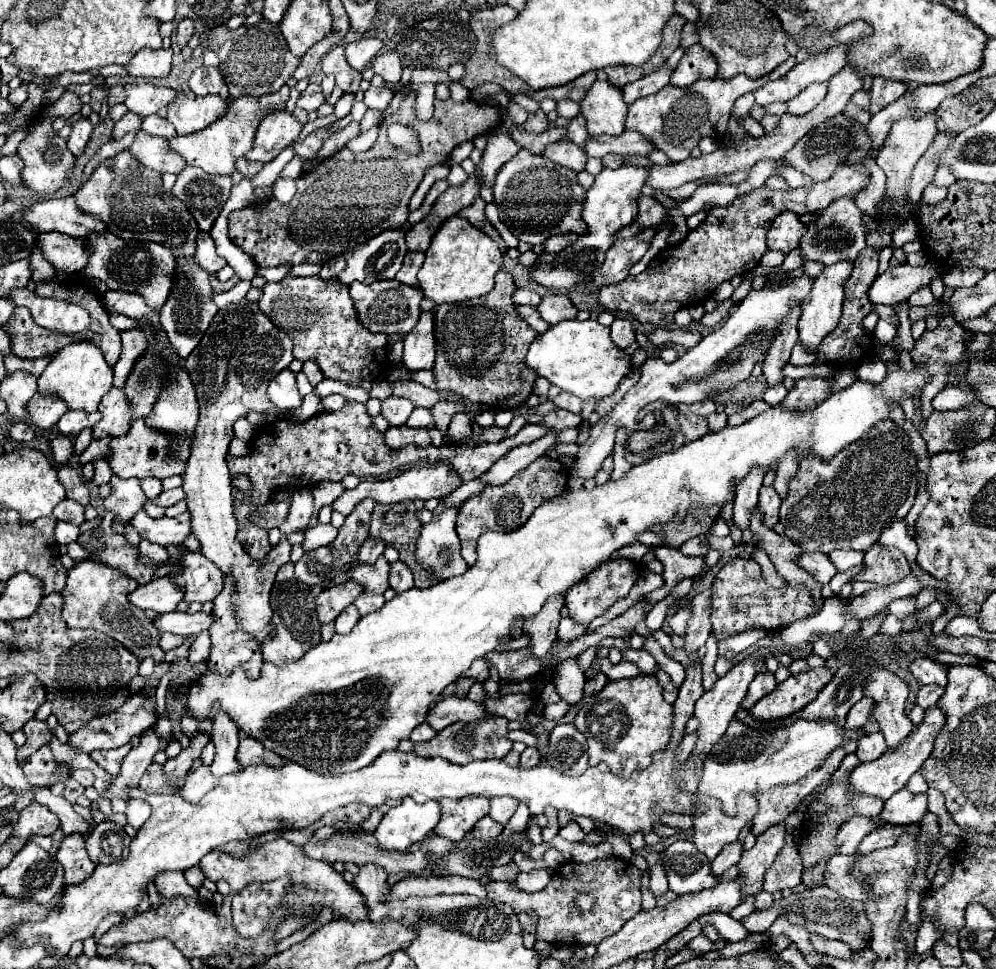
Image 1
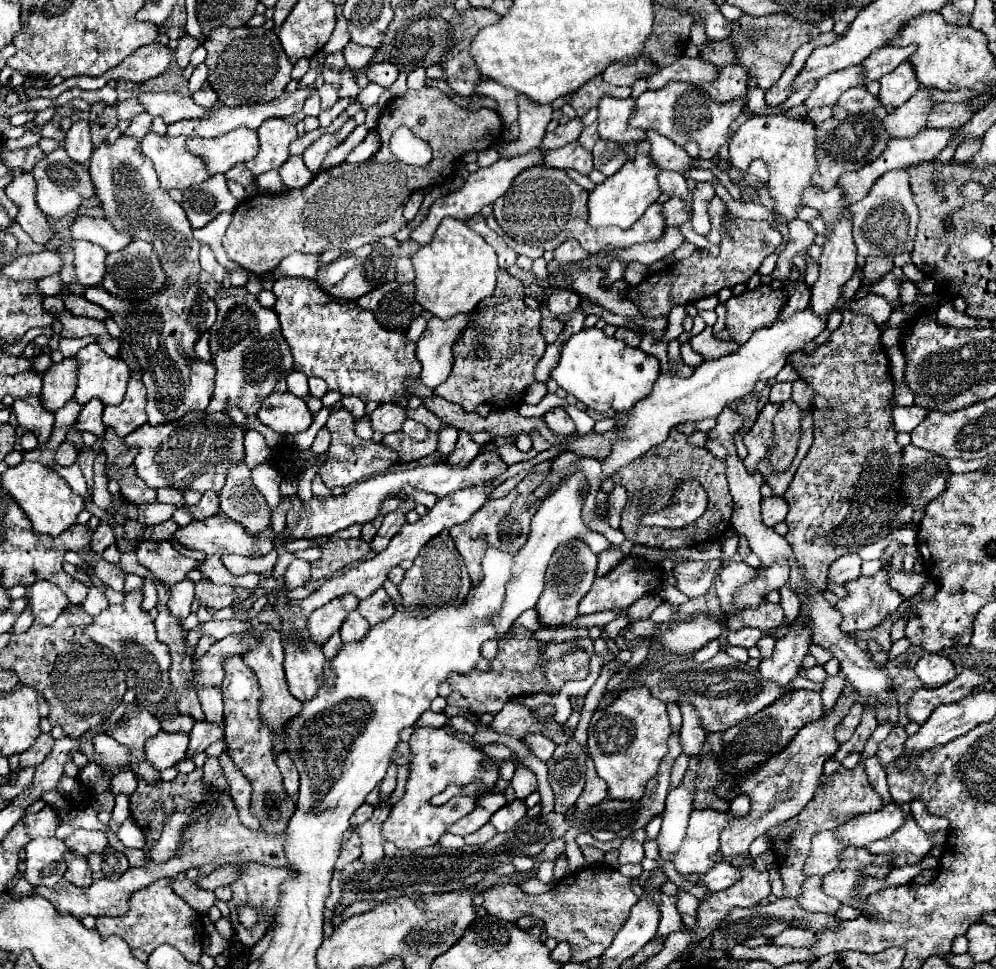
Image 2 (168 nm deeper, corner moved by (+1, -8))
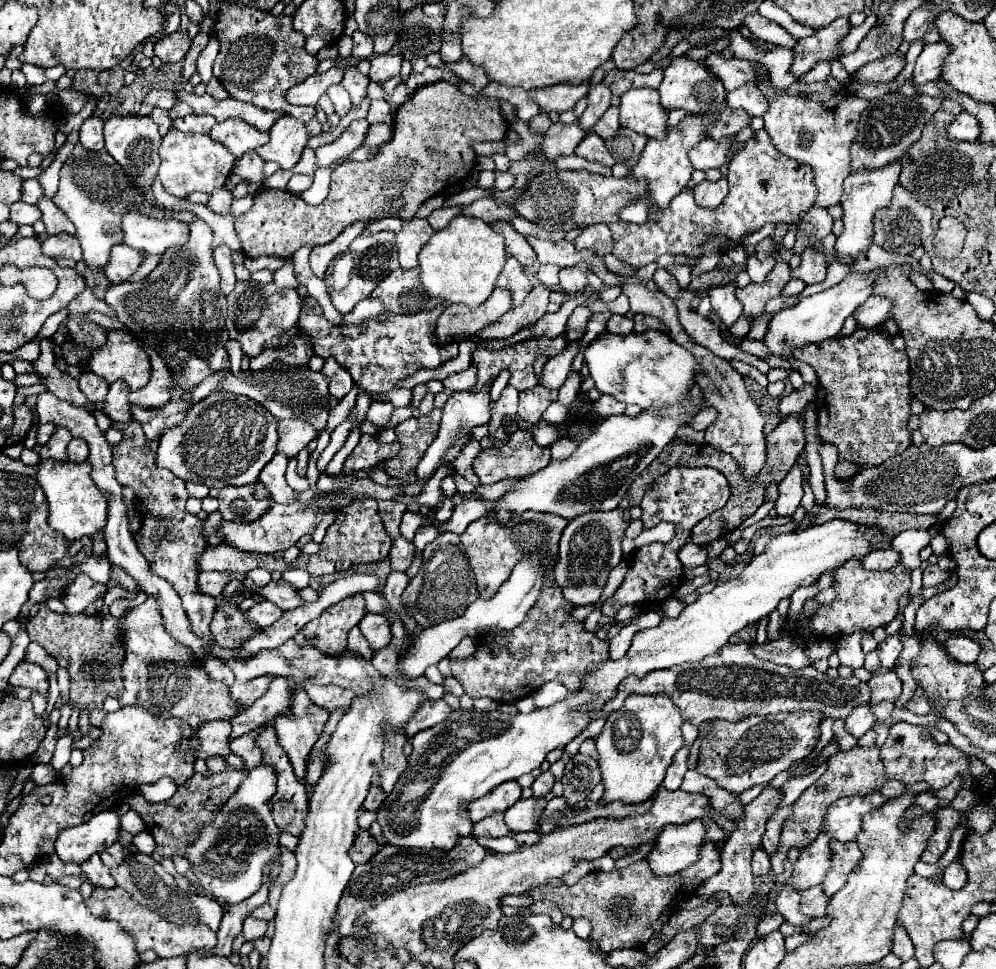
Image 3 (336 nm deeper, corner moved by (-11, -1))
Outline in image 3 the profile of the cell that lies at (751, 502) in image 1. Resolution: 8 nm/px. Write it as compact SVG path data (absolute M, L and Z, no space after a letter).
M808 384L802 390L794 390L792 394L784 396L780 400L780 406L778 406L780 408L780 416L784 418L788 414L800 414L800 412L804 412L806 404L810 400L814 400L814 396L816 396L816 388L814 386L808 386Z

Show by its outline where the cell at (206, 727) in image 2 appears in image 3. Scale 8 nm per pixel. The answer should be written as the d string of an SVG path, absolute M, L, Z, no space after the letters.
M260 676L260 678L256 678L256 680L246 682L246 684L238 684L238 682L236 682L236 684L230 688L230 696L232 696L232 700L238 702L238 706L240 706L242 710L246 710L246 708L250 708L260 696L266 694L268 684L270 684L270 676Z

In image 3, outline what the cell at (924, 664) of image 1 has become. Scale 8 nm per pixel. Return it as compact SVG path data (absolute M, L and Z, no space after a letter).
M950 636L944 644L946 648L946 654L952 658L952 660L958 660L962 664L972 664L976 662L978 658L978 644L970 638L964 638L964 636Z

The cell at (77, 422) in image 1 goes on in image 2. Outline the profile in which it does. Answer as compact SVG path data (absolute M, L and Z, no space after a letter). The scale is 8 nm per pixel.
M100 399L88 401L80 413L76 429L78 431L90 431L90 433L102 437L106 433L106 427L102 423L102 411L104 411L104 403L100 403Z

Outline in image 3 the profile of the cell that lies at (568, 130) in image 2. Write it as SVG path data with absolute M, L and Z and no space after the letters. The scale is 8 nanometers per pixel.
M598 84L598 86L590 88L590 92L588 92L588 108L578 118L580 128L590 132L594 128L594 124L602 118L602 114L610 108L610 98L612 98L612 92L604 84Z

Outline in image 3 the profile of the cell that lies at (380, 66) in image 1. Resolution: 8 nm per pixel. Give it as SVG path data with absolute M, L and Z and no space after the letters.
M378 54L370 60L372 68L368 78L372 82L384 82L388 78L394 78L400 74L400 66L402 66L402 58L394 56L394 54Z

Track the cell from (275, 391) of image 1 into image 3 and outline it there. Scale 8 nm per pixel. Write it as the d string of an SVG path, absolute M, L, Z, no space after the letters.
M278 420L278 452L294 458L312 438L318 436L316 428L306 420Z

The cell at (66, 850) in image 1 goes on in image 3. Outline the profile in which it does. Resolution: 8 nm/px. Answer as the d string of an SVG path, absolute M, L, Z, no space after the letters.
M90 856L84 864L80 864L82 872L88 876L88 880L100 888L114 888L116 882L110 876L108 868L102 864L102 860L98 856Z

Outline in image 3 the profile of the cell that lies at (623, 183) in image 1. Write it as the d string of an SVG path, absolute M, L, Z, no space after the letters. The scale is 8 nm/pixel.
M704 114L704 116L686 116L680 124L678 130L668 130L666 136L662 140L654 140L650 138L648 144L644 146L642 154L640 154L640 160L638 164L630 170L630 178L634 180L644 180L646 182L646 194L632 200L628 206L624 206L620 210L620 220L624 222L634 222L634 224L644 224L648 220L648 214L650 210L664 210L670 200L682 190L686 188L688 180L690 180L690 174L692 174L692 164L688 160L688 150L692 146L696 146L702 136L704 136L704 130L706 130L706 124L712 122L714 118L710 114Z

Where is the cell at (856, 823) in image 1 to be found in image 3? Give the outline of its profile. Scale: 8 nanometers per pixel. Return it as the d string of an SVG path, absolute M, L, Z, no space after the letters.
M820 832L820 836L816 836L816 840L800 854L800 858L794 864L794 874L788 880L796 890L806 890L822 884L832 862L830 844L832 836Z

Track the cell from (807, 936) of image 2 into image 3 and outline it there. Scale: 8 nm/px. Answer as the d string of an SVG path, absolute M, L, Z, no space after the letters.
M790 886L778 888L776 904L778 904L780 914L786 918L786 922L790 922L790 924L796 926L796 928L808 926L810 918L800 912L800 892L798 892L798 890L794 890L794 888L790 888Z

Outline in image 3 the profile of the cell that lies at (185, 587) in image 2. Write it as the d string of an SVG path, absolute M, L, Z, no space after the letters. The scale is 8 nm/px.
M200 572L198 576L198 588L202 594L220 598L224 586L230 582L230 574L226 572Z

